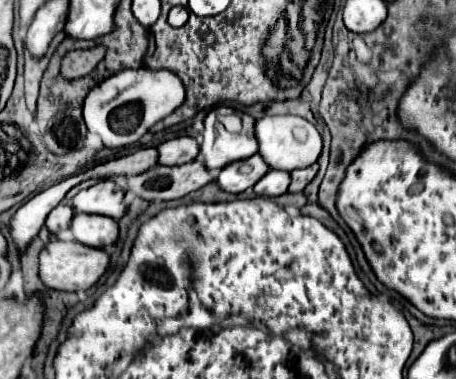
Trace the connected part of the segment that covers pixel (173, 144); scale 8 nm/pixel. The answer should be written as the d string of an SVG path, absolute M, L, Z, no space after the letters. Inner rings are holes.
M175 137L159 145L159 165L183 165L199 155L195 137Z

